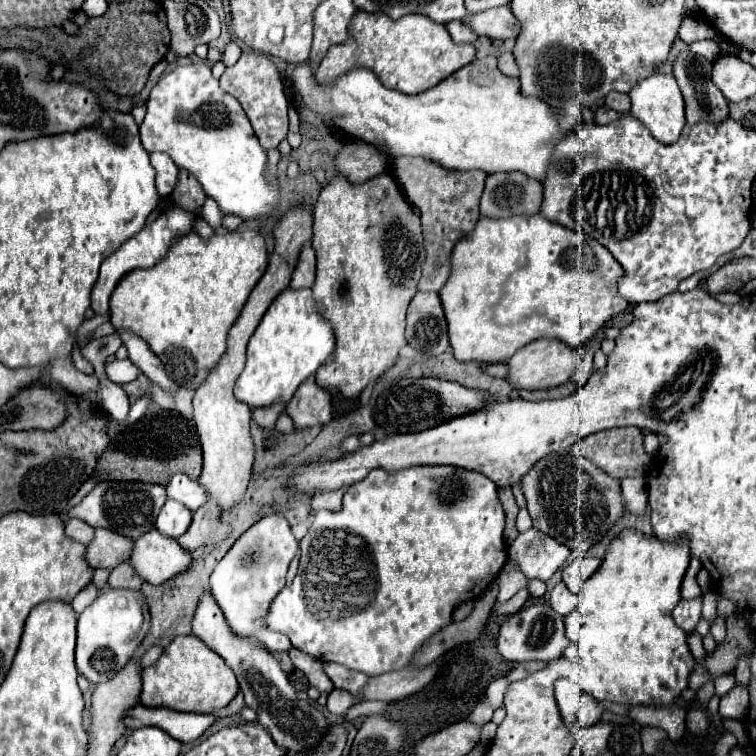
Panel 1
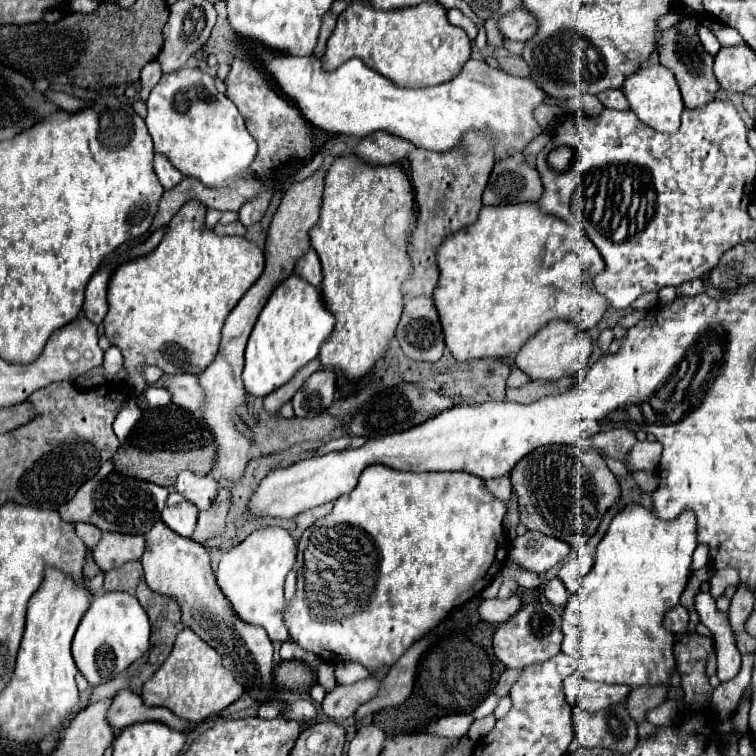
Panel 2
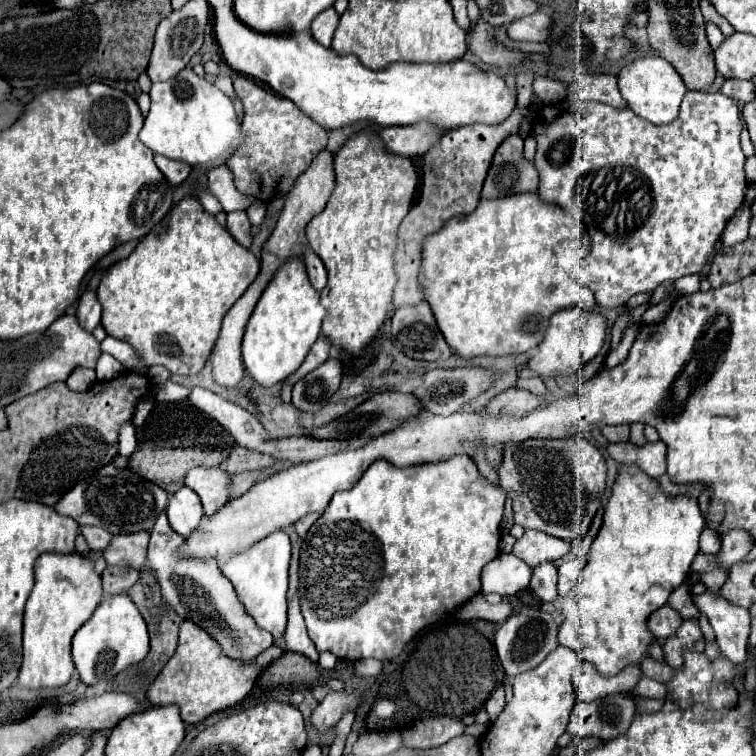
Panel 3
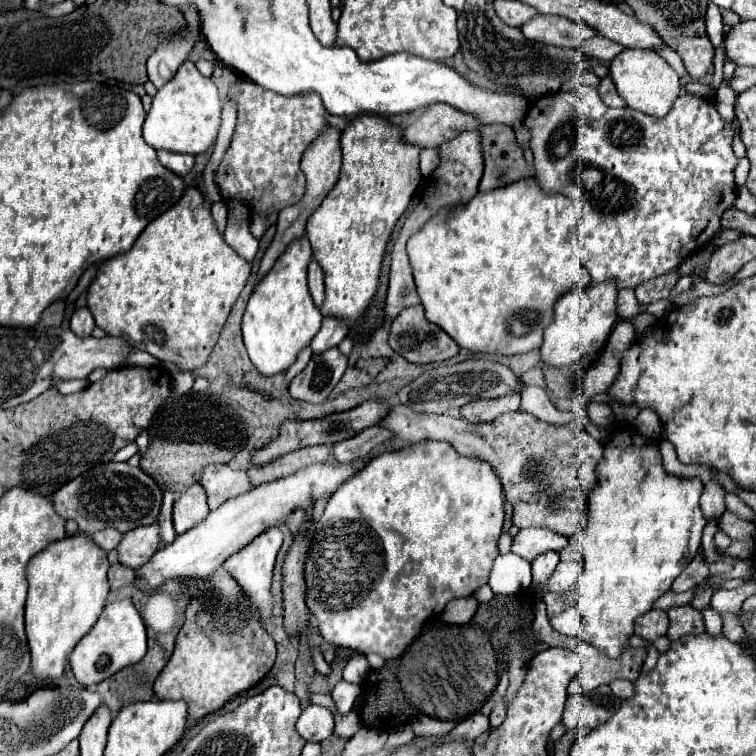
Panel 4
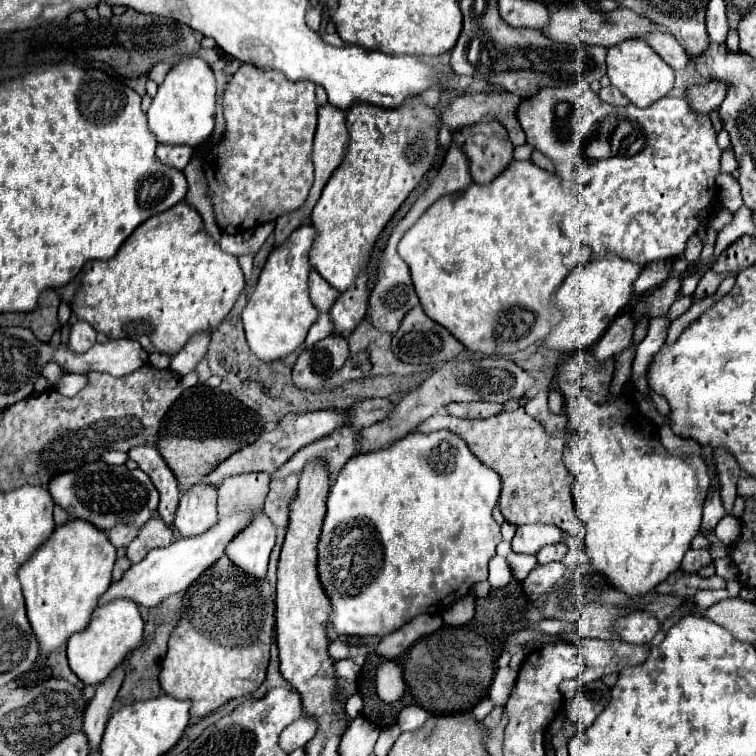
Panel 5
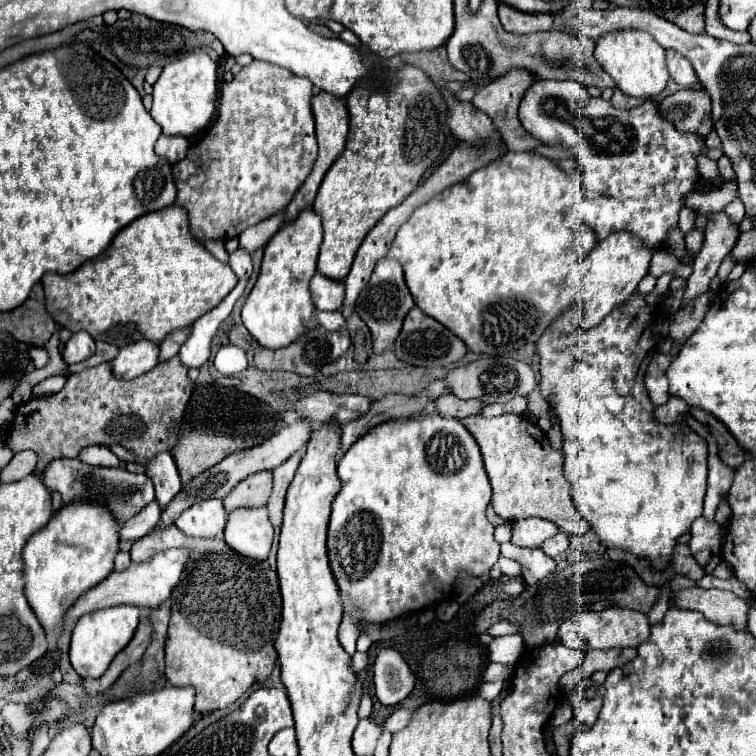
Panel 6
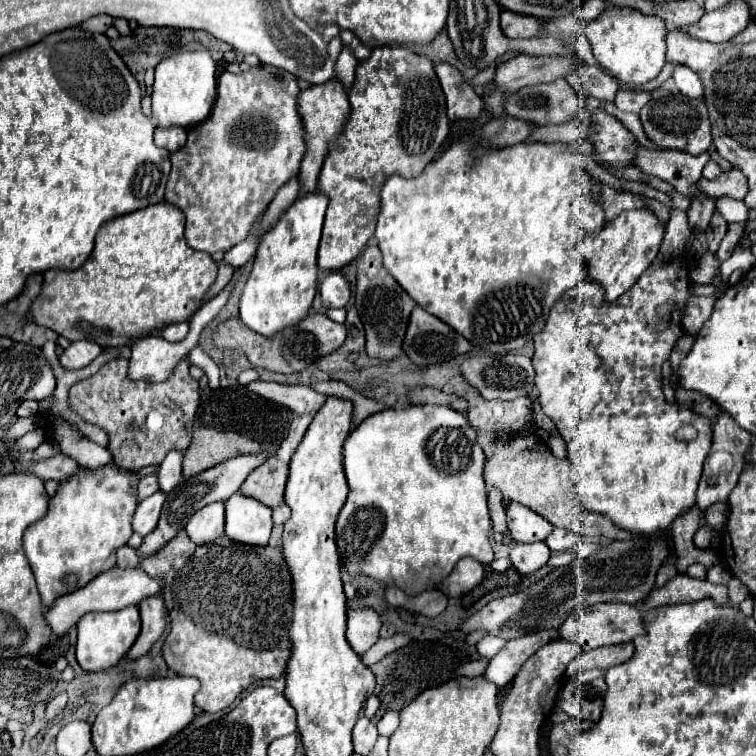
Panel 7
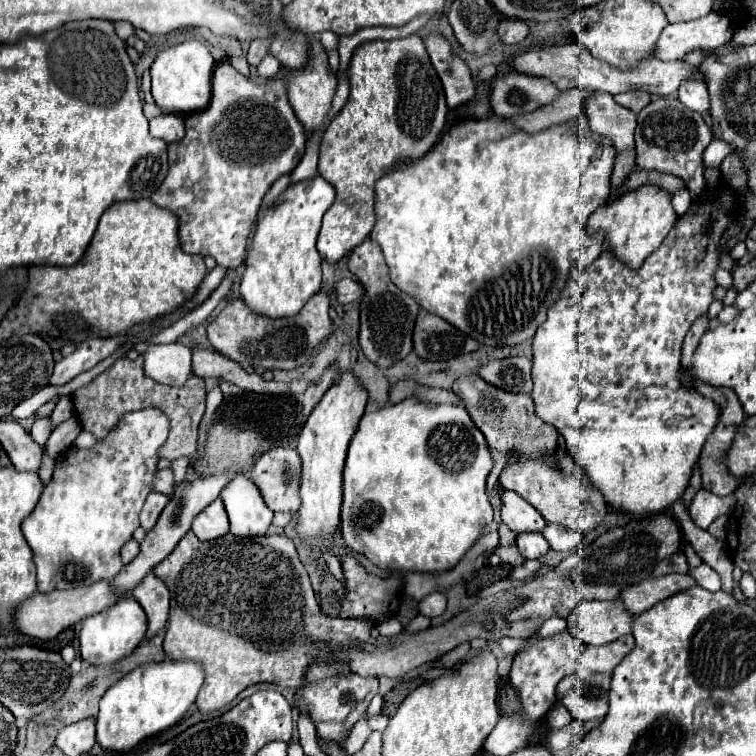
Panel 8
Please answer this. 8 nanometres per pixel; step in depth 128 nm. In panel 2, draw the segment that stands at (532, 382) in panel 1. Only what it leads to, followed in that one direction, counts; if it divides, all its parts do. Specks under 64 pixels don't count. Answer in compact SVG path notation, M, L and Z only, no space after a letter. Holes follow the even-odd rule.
M552 320L542 328L534 338L530 338L516 356L516 366L526 372L532 380L558 380L564 376L574 376L588 364L592 356L592 338L590 334L576 326L574 322Z

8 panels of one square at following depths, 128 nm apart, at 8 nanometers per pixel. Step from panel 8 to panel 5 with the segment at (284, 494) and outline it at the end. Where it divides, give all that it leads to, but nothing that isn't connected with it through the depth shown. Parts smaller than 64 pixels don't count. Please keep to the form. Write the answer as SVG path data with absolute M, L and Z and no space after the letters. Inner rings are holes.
M250 472L230 476L218 486L218 514L232 514L232 510L260 510L268 496L270 474Z

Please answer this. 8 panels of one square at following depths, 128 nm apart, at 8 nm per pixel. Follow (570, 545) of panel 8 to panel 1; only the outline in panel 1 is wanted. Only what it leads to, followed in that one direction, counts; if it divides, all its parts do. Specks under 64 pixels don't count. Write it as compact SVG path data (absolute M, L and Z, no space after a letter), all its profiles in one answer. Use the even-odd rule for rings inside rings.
M558 582L550 592L550 604L558 614L568 616L578 606L578 596L572 594L564 582Z

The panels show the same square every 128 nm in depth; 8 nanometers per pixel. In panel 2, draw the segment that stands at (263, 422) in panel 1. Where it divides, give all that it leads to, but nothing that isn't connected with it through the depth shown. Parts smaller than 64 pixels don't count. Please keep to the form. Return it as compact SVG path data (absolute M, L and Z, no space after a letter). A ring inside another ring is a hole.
M314 358L308 366L304 366L304 370L298 370L298 372L296 372L296 378L292 378L292 382L286 382L280 390L274 390L272 394L268 394L268 396L264 398L264 408L266 408L266 412L276 414L276 412L280 410L280 406L282 406L284 402L288 402L288 400L294 396L294 392L306 382L306 378L308 378L312 372L316 372L316 370L320 370L320 360L318 360L318 358Z

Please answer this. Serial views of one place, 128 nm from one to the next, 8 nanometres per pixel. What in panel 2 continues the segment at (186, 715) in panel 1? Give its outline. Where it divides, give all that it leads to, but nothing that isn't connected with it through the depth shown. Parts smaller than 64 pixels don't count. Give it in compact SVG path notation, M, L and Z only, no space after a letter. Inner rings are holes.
M120 690L114 698L112 704L108 708L108 724L116 730L122 730L130 724L136 722L164 722L176 730L186 730L188 722L180 720L178 716L174 716L170 710L166 708L148 708L142 698L130 690Z

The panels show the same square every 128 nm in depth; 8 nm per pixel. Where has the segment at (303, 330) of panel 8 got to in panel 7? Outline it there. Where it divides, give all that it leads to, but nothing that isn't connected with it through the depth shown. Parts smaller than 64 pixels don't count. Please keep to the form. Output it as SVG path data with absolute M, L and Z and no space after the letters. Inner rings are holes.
M310 310L308 316L304 320L300 320L298 324L284 328L284 332L276 334L276 338L264 338L262 334L248 330L248 326L244 326L244 322L240 322L238 316L224 320L212 332L212 340L214 340L216 348L242 352L242 354L246 354L246 358L250 360L250 364L254 368L266 368L266 370L280 372L280 374L292 374L292 372L304 370L306 366L314 364L318 358L340 348L344 338L346 338L346 328L342 324L332 322L326 314L314 312L314 310Z

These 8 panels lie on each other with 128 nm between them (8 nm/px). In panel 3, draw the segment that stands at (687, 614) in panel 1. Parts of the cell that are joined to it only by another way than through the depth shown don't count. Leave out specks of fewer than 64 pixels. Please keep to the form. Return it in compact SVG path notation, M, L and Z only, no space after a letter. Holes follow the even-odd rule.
M668 604L648 616L648 628L652 630L654 638L660 642L666 640L668 636L672 636L680 624L682 624L680 614L674 608L670 608Z

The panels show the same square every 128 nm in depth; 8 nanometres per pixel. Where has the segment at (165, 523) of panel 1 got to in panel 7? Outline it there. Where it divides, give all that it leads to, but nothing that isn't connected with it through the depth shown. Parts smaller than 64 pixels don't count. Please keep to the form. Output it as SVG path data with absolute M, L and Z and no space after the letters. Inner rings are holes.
M214 502L198 510L186 524L192 542L214 542L224 534L224 502Z

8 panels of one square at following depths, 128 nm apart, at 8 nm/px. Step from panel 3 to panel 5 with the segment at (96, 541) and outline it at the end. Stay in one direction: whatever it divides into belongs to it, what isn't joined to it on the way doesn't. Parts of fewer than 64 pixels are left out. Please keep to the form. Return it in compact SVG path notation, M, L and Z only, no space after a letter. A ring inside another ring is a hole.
M120 524L120 526L114 526L112 530L108 530L108 538L110 538L110 542L112 542L116 548L120 548L120 546L128 546L128 544L136 538L138 532L140 532L138 526Z

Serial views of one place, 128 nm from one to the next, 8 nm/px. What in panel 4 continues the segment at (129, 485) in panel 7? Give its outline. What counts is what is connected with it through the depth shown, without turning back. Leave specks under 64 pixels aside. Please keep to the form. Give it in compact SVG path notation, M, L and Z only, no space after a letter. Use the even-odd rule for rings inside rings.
M86 534L64 536L38 552L26 568L26 636L32 654L32 672L46 680L64 674L64 664L72 648L96 624L110 592L106 572L110 562L106 552Z

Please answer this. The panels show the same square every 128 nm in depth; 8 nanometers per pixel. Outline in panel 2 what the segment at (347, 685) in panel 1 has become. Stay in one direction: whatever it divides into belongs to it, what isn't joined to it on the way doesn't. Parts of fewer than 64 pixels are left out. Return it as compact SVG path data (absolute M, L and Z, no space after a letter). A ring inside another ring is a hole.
M338 662L336 664L336 682L338 684L354 684L356 680L364 680L368 676L370 676L370 672L356 662Z

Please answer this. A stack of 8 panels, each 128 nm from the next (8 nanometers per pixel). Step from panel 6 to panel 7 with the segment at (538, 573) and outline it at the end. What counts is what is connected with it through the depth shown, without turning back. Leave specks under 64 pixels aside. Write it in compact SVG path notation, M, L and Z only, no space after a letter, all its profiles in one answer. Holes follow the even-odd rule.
M544 542L516 544L510 550L510 560L520 574L534 574L542 566L546 566L548 558L550 558L550 550Z

